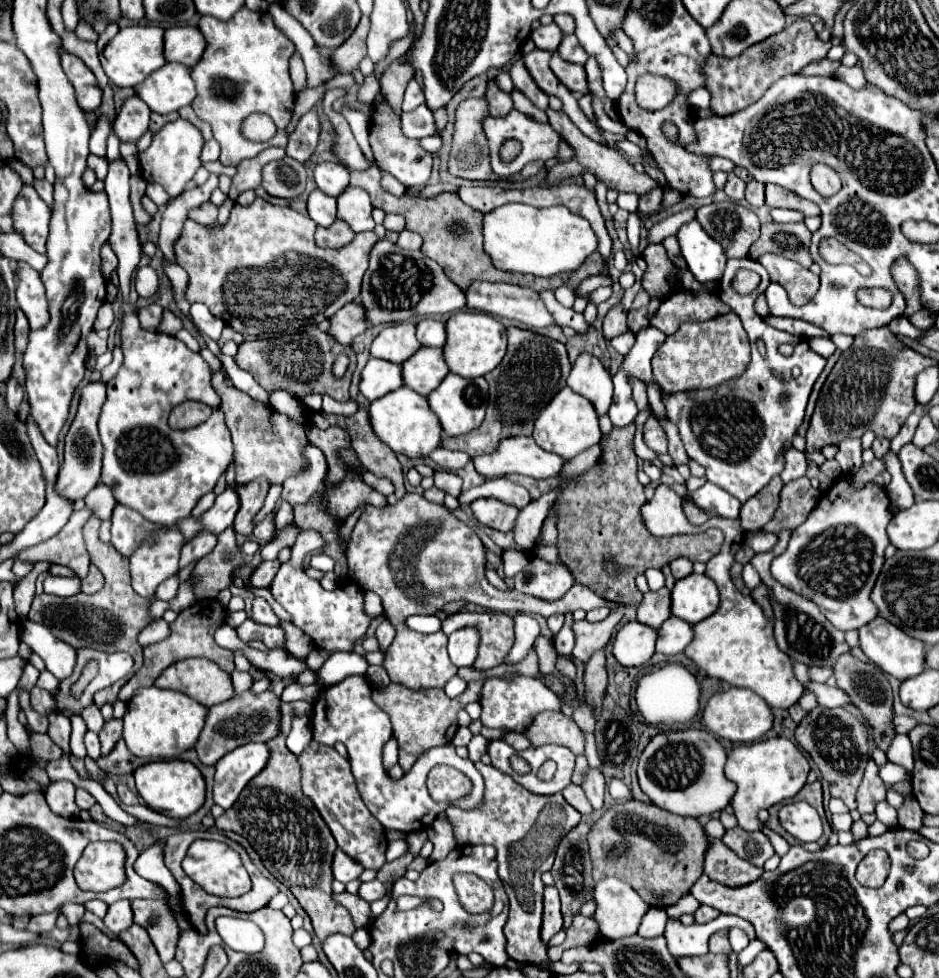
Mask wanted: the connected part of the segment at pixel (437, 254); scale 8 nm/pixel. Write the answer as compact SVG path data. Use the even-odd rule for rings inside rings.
M374 163L370 169L364 173L352 173L352 185L362 187L370 193L372 205L382 207L386 213L400 213L406 217L406 229L418 233L424 243L422 243L422 253L428 255L430 259L436 259L440 267L448 267L448 277L460 285L464 291L472 285L472 281L490 281L490 283L514 283L522 287L532 287L534 291L544 291L544 289L558 289L560 285L568 285L570 273L564 275L554 275L552 279L536 279L532 275L520 275L520 273L506 273L496 267L492 267L492 261L488 259L488 253L482 249L482 219L484 213L478 209L472 209L466 205L456 193L440 193L430 199L422 197L394 197L386 193L380 185L380 171L378 165Z

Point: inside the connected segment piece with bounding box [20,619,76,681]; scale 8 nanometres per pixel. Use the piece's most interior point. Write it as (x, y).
(60, 658)

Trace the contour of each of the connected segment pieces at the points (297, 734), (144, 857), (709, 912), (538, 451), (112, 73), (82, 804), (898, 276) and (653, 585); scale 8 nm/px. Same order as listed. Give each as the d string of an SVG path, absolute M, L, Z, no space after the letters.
M298 713L292 715L292 729L288 733L288 749L294 755L300 755L304 751L304 747L310 743L312 739L312 721L308 717L300 717Z
M150 845L148 849L144 849L140 853L140 857L136 859L136 863L134 863L134 871L140 877L148 879L148 881L160 883L170 893L170 897L176 899L176 905L180 903L180 887L178 887L178 881L174 879L174 875L170 873L170 869L164 865L160 847Z
M702 905L702 907L694 913L696 923L708 923L708 921L716 919L718 915L720 915L720 911L718 911L718 909L712 909L712 907L708 907L708 905Z
M508 437L492 455L478 455L472 461L484 477L520 473L534 479L554 477L566 463L560 455L538 447L532 437Z
M132 25L126 29L120 29L116 37L104 47L100 53L102 67L110 81L118 87L136 87L140 85L150 73L166 65L164 59L164 41L162 41L164 29L158 25Z
M76 789L76 805L80 809L86 809L88 811L94 803L96 803L96 799L86 789Z
M900 259L900 263L896 263L896 267L892 267L892 275L900 287L900 291L906 295L906 311L904 317L910 317L914 313L918 313L922 309L920 301L918 301L918 291L916 291L916 271L912 271L912 267L908 267L908 263L904 263L904 259Z
M648 569L646 577L648 577L648 585L652 591L658 591L664 587L664 575L660 569Z

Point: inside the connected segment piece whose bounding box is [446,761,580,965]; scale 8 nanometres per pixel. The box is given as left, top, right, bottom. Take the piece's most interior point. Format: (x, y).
(525, 829)

